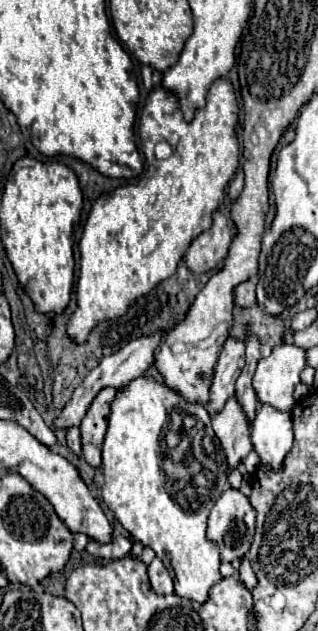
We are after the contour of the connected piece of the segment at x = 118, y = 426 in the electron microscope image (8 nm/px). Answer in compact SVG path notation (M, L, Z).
M140 375L136 379L132 379L112 401L110 407L110 417L108 417L108 431L104 437L104 445L102 445L102 475L104 475L104 485L102 485L102 499L104 503L114 511L116 519L122 523L122 527L126 531L130 531L132 537L136 537L142 545L148 545L156 551L158 557L162 557L174 572L174 592L190 601L198 601L198 603L206 603L210 597L210 587L216 585L222 577L220 577L220 557L218 557L218 549L216 545L212 545L206 539L206 519L210 513L212 499L202 505L198 505L196 509L184 509L182 505L176 505L176 501L172 501L170 493L166 491L166 477L162 471L162 457L158 457L158 447L160 447L160 437L162 437L162 427L168 421L168 413L178 407L184 413L194 413L194 417L198 421L204 423L208 435L218 441L218 447L221 448L219 440L214 437L214 433L210 431L210 417L206 417L206 409L200 403L188 403L180 393L176 393L174 389L166 387L162 381L150 379L146 375Z

